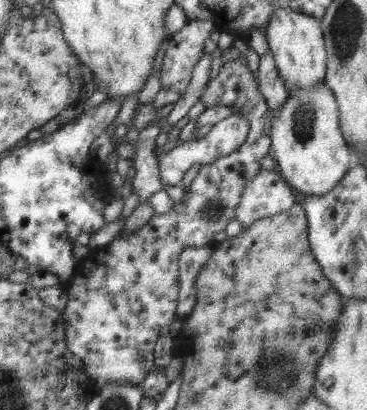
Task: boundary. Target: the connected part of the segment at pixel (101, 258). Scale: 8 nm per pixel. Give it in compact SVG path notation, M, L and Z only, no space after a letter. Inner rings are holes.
M245 55L227 62L221 72L208 81L207 87L201 93L201 102L205 104L205 108L215 105L231 106L233 113L244 115L250 129L245 143L241 144L234 153L221 156L201 166L191 186L187 188L187 196L180 208L179 204L175 203L167 213L155 213L139 230L126 235L121 231L109 244L91 250L89 257L77 261L75 274L66 286L68 298L62 316L67 348L69 352L81 358L85 372L97 380L97 386L93 388L101 388L109 381L141 386L154 366L154 348L160 337L161 328L168 326L171 336L178 339L182 327L182 320L177 320L176 317L180 290L178 274L181 251L189 246L213 244L213 236L225 230L229 221L235 217L235 207L239 204L245 183L249 183L262 169L261 160L264 156L271 154L272 122L269 120L269 105L261 95L256 76L249 71Z

